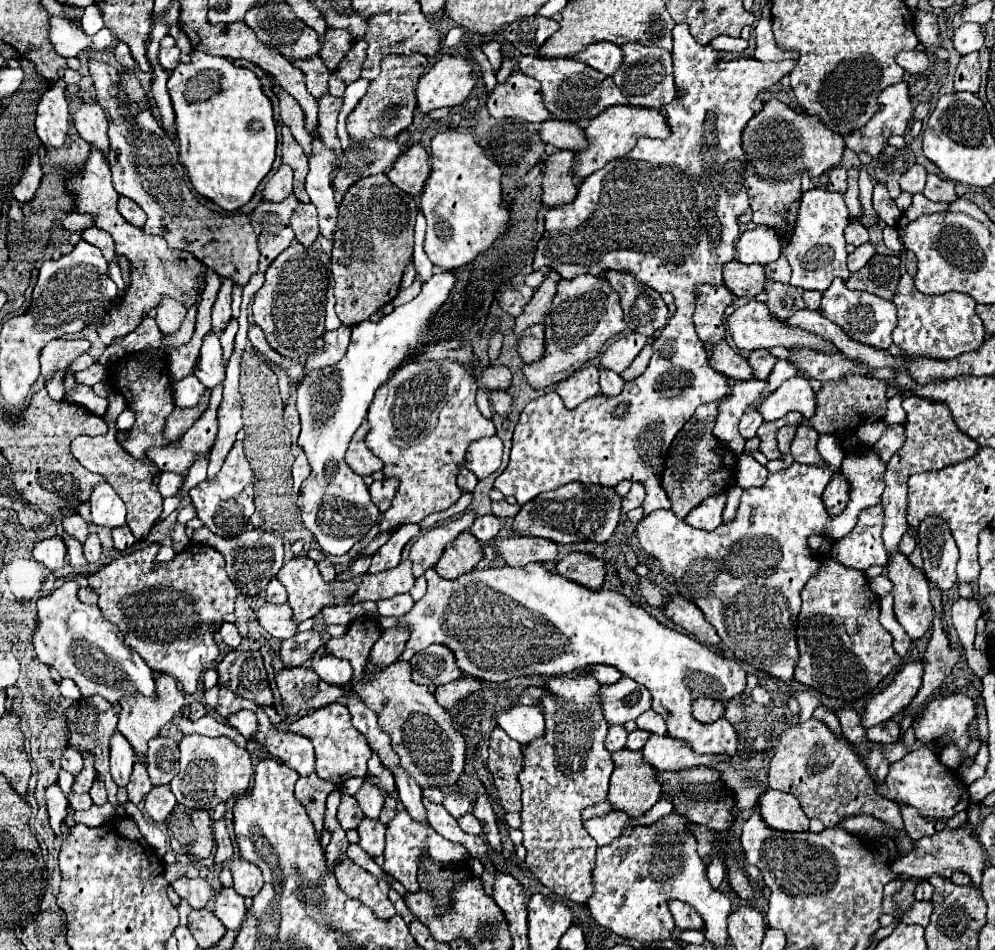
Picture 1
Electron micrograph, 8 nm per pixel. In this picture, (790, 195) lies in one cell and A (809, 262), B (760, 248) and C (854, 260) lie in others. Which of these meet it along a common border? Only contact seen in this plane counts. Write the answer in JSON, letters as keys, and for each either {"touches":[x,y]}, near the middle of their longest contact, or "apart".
{"A":{"touches":[794,221]},"B":{"touches":[775,231]},"C":"apart"}

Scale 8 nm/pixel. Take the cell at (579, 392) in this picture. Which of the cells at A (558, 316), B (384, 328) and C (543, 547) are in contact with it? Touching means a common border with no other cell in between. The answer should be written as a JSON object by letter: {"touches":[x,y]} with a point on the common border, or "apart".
{"A":{"touches":[572,373]},"B":"apart","C":"apart"}

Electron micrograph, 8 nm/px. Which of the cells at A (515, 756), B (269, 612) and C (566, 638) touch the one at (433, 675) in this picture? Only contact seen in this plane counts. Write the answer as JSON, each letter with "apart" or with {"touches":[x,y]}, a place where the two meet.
{"A":"apart","B":"apart","C":{"touches":[448,648]}}

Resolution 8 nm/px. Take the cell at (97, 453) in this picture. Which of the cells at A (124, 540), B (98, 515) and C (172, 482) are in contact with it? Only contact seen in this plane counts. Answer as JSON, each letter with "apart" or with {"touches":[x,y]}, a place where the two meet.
{"A":{"touches":[131,531]},"B":{"touches":[120,498]},"C":{"touches":[157,486]}}

